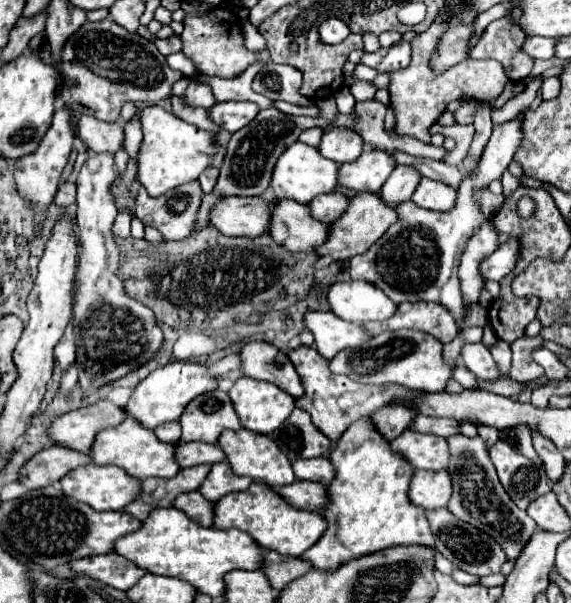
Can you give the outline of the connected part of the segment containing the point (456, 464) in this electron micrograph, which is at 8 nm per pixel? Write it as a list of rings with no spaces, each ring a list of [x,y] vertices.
[[[451,435],[447,437],[449,445],[449,465],[447,471],[451,475],[453,493],[447,503],[447,509],[461,521],[487,531],[505,551],[507,561],[519,559],[521,551],[529,543],[531,535],[537,529],[537,523],[517,509],[517,505],[511,501],[511,497],[505,493],[505,489],[499,483],[499,477],[491,465],[489,453],[485,449],[485,443],[481,437],[465,437],[465,435]]]

